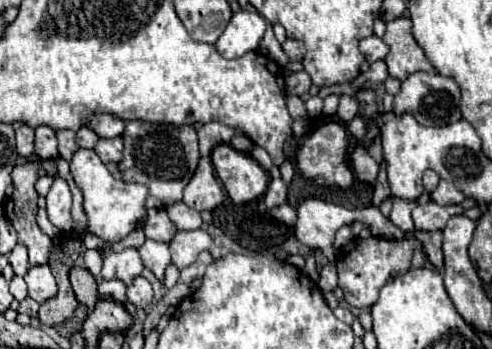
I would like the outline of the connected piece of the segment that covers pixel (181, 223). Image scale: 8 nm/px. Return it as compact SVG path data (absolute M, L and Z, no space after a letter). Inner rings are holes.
M176 202L166 208L168 218L176 226L176 230L196 230L202 226L202 218L198 210L188 208L184 202Z

